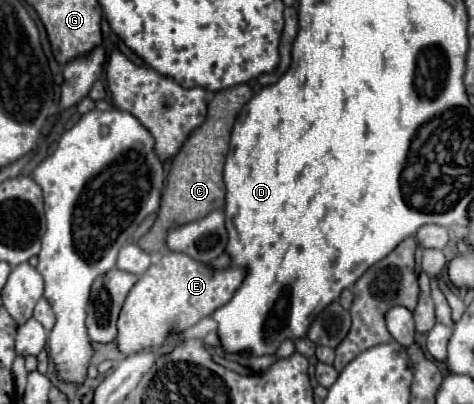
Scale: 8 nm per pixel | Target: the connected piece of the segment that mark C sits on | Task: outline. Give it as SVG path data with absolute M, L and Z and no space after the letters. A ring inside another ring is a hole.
M234 85L230 89L218 91L214 99L208 103L208 115L204 123L190 133L190 137L180 147L178 155L172 159L172 167L168 173L158 217L154 225L150 227L150 231L138 239L138 245L142 251L164 253L168 249L166 235L172 227L192 223L196 219L206 217L210 211L224 209L226 187L222 181L222 169L224 169L224 159L228 153L230 131L232 131L238 111L250 101L250 97L252 97L252 89L248 85Z

